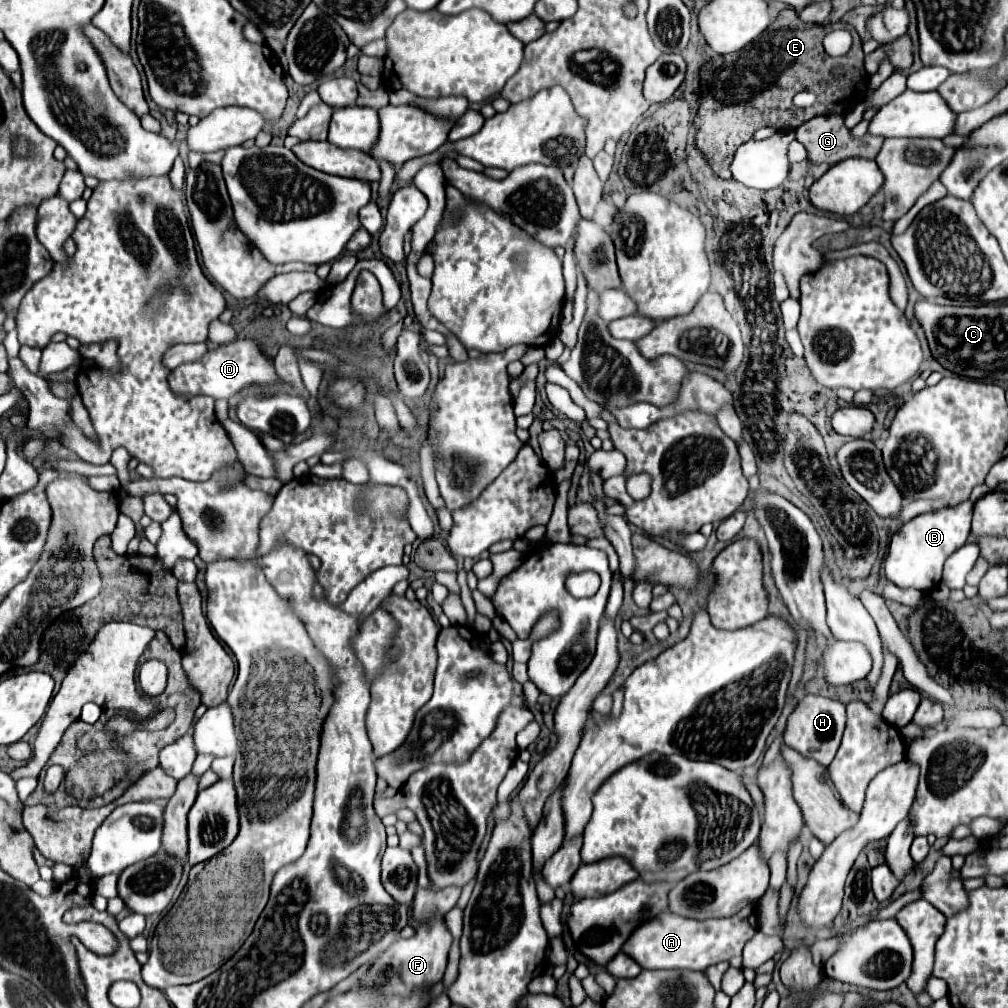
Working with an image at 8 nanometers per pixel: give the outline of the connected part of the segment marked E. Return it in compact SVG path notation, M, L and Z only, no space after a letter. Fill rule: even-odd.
M783 9L777 19L759 35L749 47L743 47L741 51L725 57L713 57L701 67L701 109L695 119L697 127L697 147L703 151L703 155L709 159L713 171L723 177L731 179L731 161L739 145L747 143L753 133L761 127L777 127L777 129L797 129L801 123L825 115L825 113L849 113L855 105L865 101L865 91L867 91L867 79L865 79L865 69L863 69L863 49L861 49L861 39L857 31L847 25L847 23L831 23L831 25L815 25L815 23L803 23L799 15L793 9ZM833 29L847 29L853 35L853 47L845 57L829 57L823 51L823 37L833 31ZM833 67L841 67L843 75L833 77ZM799 91L813 91L817 95L817 103L807 109L799 109L793 105L793 97Z

